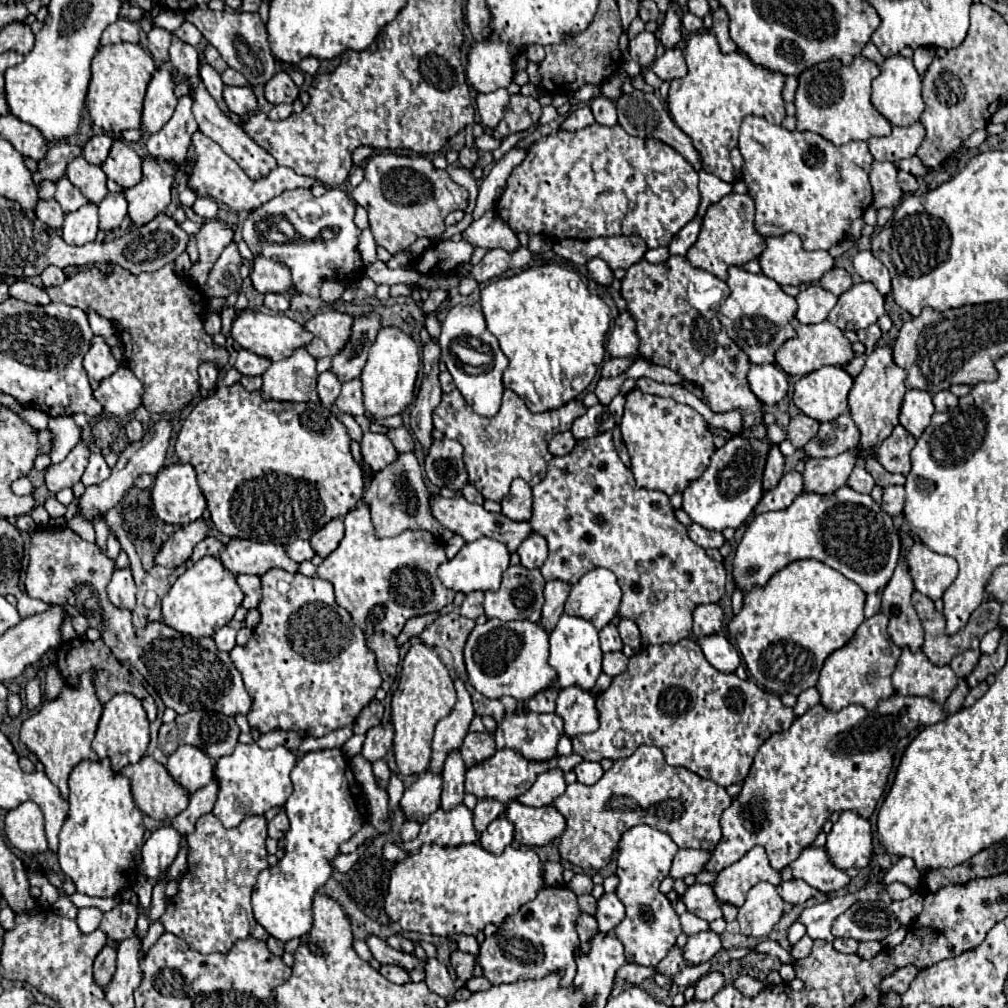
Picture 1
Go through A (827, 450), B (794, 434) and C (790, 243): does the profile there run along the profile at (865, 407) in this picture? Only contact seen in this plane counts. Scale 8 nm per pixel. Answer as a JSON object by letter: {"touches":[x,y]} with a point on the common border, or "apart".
{"A":{"touches":[856,427]},"B":"apart","C":"apart"}

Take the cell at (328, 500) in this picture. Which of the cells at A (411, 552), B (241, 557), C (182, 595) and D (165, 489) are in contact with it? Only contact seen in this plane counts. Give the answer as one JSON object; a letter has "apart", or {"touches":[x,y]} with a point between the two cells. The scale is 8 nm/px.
{"A":{"touches":[351,509]},"B":{"touches":[258,541]},"C":"apart","D":{"touches":[197,482]}}

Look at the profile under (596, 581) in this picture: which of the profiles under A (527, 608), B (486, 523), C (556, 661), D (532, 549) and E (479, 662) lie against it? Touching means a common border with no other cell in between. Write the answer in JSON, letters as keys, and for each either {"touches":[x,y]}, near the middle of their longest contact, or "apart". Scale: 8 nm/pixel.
{"A":"apart","B":{"touches":[616,579]},"C":{"touches":[584,619]},"D":"apart","E":"apart"}

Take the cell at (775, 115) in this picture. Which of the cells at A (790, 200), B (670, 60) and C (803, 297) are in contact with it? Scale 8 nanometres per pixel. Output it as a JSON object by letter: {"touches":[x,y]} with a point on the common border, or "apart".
{"A":{"touches":[756,115]},"B":{"touches":[686,65]},"C":"apart"}

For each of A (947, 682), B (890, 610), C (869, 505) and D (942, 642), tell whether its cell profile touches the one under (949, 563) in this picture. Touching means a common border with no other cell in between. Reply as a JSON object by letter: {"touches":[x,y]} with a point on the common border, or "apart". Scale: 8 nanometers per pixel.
{"A":"apart","B":{"touches":[909,571]},"C":{"touches":[900,540]},"D":{"touches":[925,595]}}

